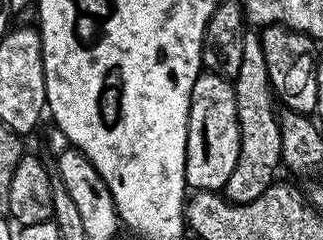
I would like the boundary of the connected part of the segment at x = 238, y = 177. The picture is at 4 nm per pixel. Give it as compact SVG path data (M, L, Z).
M244 35L241 50L241 70L233 78L237 122L241 134L241 150L237 154L237 166L229 174L229 182L221 189L222 195L233 204L248 204L253 198L261 198L270 184L276 183L275 171L283 163L281 154L281 128L277 115L277 100L273 95L269 70L265 62L262 39L257 35Z

